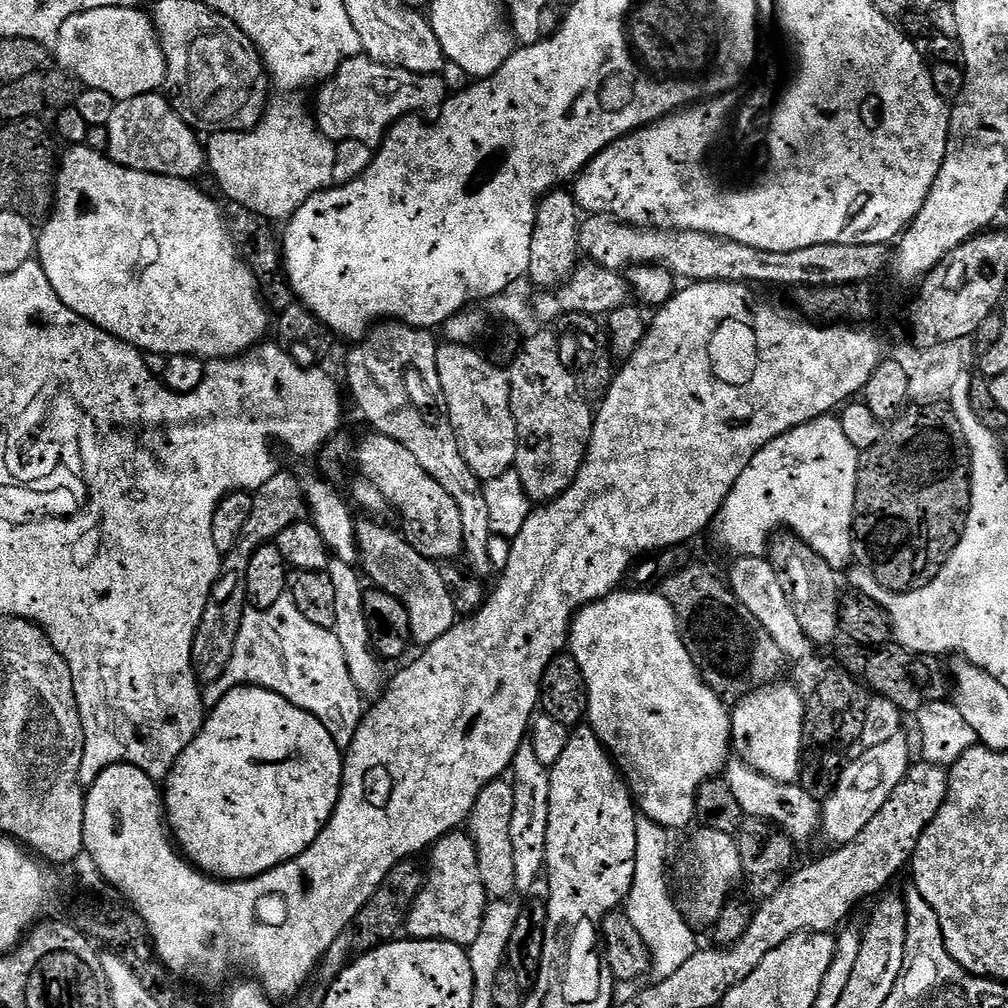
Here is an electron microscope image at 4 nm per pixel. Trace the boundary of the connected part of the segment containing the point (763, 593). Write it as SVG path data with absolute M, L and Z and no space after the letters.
M737 556L731 562L732 569L726 575L726 580L738 602L742 602L742 606L746 606L746 610L750 610L750 614L758 618L758 622L766 630L766 634L770 634L774 646L782 650L784 657L789 661L806 659L814 652L814 645L806 638L798 617L782 590L782 582L778 582L778 574L771 560L762 556Z

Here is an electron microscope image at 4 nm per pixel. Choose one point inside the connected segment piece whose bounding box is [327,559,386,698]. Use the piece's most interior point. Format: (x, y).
(366, 668)

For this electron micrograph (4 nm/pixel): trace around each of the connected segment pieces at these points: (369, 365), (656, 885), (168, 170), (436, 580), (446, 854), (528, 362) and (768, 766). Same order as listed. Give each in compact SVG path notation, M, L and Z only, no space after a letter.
M381 322L369 331L363 340L355 345L356 348L348 356L348 388L360 407L360 412L369 420L371 431L381 432L386 438L394 438L394 442L402 442L418 463L454 502L458 502L458 514L462 514L462 542L464 552L472 563L471 570L477 577L487 578L493 575L490 557L487 554L487 543L494 535L490 526L490 514L486 507L486 494L483 483L476 477L474 470L462 458L460 443L456 440L456 429L448 417L448 403L442 394L442 382L438 378L438 362L436 350L438 340L431 331L422 328L411 328L408 324L399 322Z
M637 815L636 863L640 866L652 864L653 869L641 867L637 871L626 901L627 918L634 926L634 930L642 934L649 948L651 967L660 978L677 972L685 962L690 962L690 958L698 950L697 933L680 912L673 889L670 887L669 877L668 880L664 877L664 852L660 849L660 844L666 843L668 836L670 836L669 829L658 826L658 822L654 822L649 816Z
M156 92L119 101L107 130L110 146L106 155L123 168L191 181L197 179L200 171L205 171L206 148L201 137L173 110L167 99Z
M362 518L356 520L356 551L358 553L359 563L364 563L362 572L369 581L377 588L381 588L386 594L394 594L402 606L406 606L406 614L410 614L410 634L412 635L412 644L418 646L427 646L438 642L446 630L450 630L458 623L458 615L455 610L453 599L448 589L448 584L443 581L441 569L433 561L428 560L422 555L413 544L409 544L407 539L399 531L394 532L384 524L379 524L379 519Z
M467 831L447 832L427 853L426 875L414 906L408 911L406 932L414 940L445 940L467 946L478 938L490 897L478 870L478 854Z
M542 330L525 339L511 364L510 406L516 423L514 470L522 478L528 499L542 505L558 498L574 482L588 452L594 408L582 395L573 369L571 372L564 365L554 333Z
M777 682L757 688L747 696L739 697L731 709L732 743L735 755L758 774L774 778L774 782L794 784L801 776L802 761L805 759L806 737L804 735L805 697L792 684Z

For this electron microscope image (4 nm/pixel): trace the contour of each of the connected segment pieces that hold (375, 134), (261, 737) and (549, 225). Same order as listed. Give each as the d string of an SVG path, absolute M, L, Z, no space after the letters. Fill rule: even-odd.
M363 54L346 61L335 74L323 81L319 88L320 93L316 96L314 116L318 121L320 131L333 142L361 140L373 146L379 145L396 121L419 113L419 108L439 109L446 99L444 81L439 75L419 76L401 68L391 68L385 64L379 64Z
M241 686L225 694L222 702L215 704L203 717L200 733L194 738L194 742L190 742L190 746L186 746L186 750L182 750L182 754L174 762L172 769L168 771L166 783L162 788L166 823L179 851L200 871L223 881L252 880L256 876L262 875L263 872L268 872L271 868L276 868L279 864L294 859L315 842L318 834L327 826L328 819L336 809L343 781L344 758L342 750L336 745L330 730L326 730L322 721L314 718L314 714L294 706L294 702L282 698L282 694L278 694L274 690Z
M553 190L536 205L534 234L530 242L530 266L527 277L540 290L551 290L571 276L578 263L582 213L576 205L575 195L568 190ZM577 256L577 257L576 257Z

